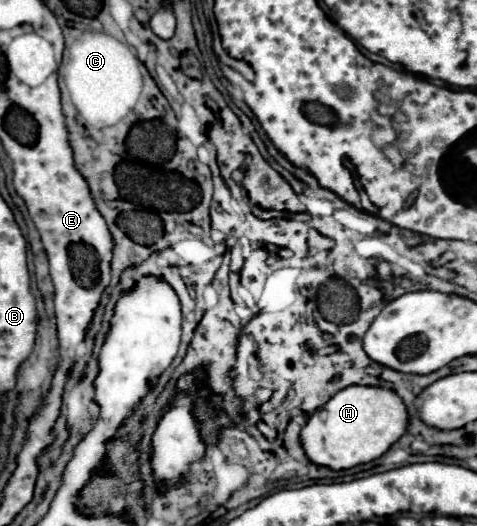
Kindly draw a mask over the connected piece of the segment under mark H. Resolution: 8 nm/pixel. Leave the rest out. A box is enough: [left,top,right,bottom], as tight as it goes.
[302,386,408,470]

